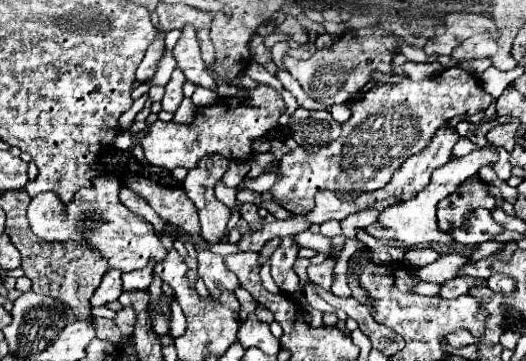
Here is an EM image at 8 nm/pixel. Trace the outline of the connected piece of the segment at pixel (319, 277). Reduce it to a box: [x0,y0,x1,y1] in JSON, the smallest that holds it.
[307,257,335,289]

